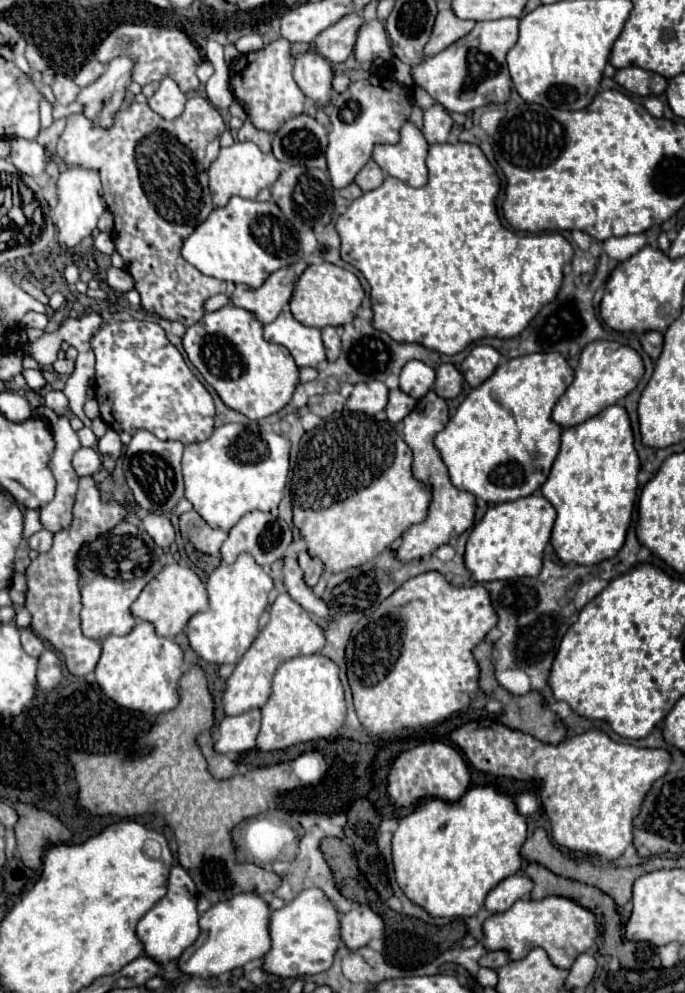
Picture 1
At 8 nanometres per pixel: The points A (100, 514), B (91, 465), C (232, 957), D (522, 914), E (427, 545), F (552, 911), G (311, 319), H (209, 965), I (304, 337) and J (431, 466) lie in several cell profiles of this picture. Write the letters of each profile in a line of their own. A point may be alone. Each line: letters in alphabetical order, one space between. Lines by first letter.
A
B
C H
D F
E J
G
I

